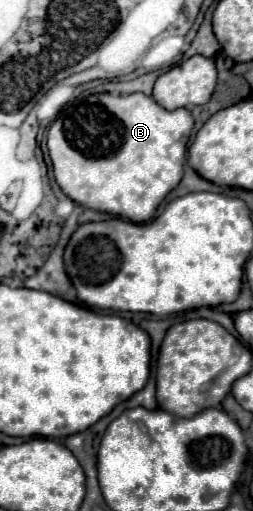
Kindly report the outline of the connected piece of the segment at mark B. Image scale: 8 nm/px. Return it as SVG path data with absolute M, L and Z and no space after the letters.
M142 92L112 96L90 94L66 104L48 130L48 152L54 166L54 178L68 198L92 210L108 212L130 222L148 222L154 218L160 202L178 186L184 174L186 144L192 134L192 114L186 108L166 112L152 96Z

